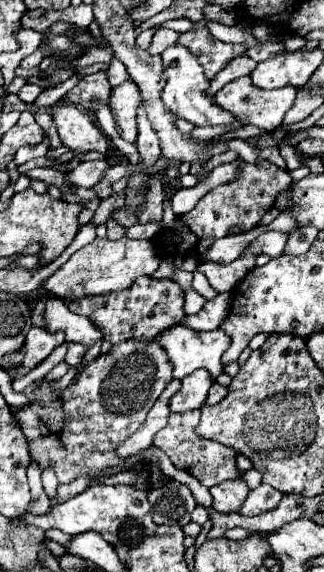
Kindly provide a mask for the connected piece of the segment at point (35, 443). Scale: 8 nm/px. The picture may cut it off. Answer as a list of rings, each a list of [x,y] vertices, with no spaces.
[[[129,339],[111,347],[107,355],[99,355],[95,361],[87,363],[77,379],[73,379],[61,393],[53,389],[53,381],[43,381],[35,391],[29,405],[17,409],[17,421],[27,437],[29,457],[39,465],[41,471],[51,469],[59,483],[69,483],[81,475],[97,475],[107,467],[121,469],[123,459],[115,457],[113,447],[117,441],[125,441],[137,431],[137,427],[147,417],[149,409],[161,395],[161,391],[173,381],[173,367],[165,359],[165,351],[157,339]]]

